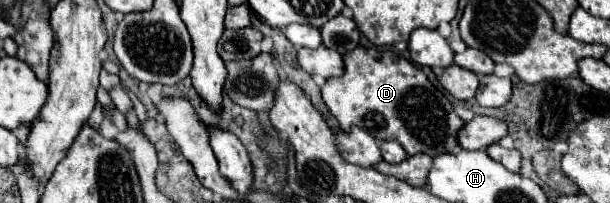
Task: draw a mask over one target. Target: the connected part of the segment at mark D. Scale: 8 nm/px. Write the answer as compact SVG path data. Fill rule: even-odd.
M362 46L342 58L346 66L344 74L340 78L328 78L322 86L322 100L342 130L358 126L376 140L396 140L408 156L424 152L434 158L444 152L460 150L456 132L464 122L456 116L448 98L432 86L418 66L396 56L392 50Z

